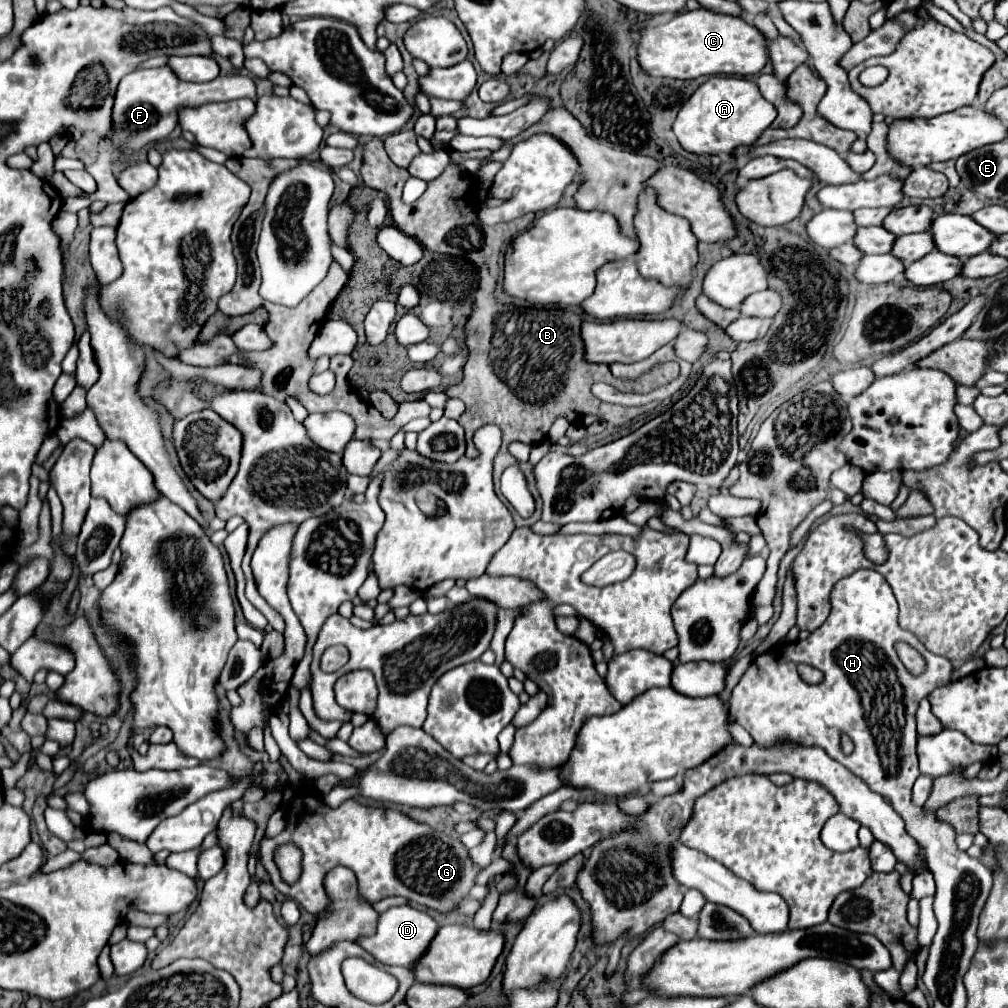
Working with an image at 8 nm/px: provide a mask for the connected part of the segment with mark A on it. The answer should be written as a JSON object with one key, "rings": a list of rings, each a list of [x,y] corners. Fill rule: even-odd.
{"rings":[[[712,76],[682,106],[674,122],[674,134],[680,144],[694,154],[732,154],[736,146],[754,144],[758,136],[774,122],[776,108],[758,90],[752,80],[738,76]]]}

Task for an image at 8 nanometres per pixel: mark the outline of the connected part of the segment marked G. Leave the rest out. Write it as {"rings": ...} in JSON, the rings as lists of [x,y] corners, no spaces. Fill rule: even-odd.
{"rings":[[[316,794],[298,796],[296,804],[292,798],[284,830],[274,838],[264,836],[260,840],[260,862],[270,876],[270,884],[290,900],[296,900],[310,914],[318,914],[330,904],[324,890],[324,876],[336,866],[346,866],[356,874],[358,892],[366,902],[404,896],[410,902],[440,912],[450,912],[466,898],[478,872],[458,838],[416,822],[394,808],[370,808],[354,798],[344,800],[338,808],[330,808]],[[286,842],[296,842],[304,852],[302,876],[292,886],[280,880],[278,868],[272,860],[276,844]]]}

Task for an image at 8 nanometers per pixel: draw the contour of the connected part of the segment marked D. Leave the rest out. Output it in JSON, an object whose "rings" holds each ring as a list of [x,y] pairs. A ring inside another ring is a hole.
{"rings":[[[396,906],[384,914],[380,914],[376,934],[362,938],[358,944],[362,948],[366,948],[370,954],[374,954],[376,960],[382,964],[414,968],[416,962],[426,954],[426,950],[428,950],[432,938],[436,936],[438,928],[440,926],[436,924],[436,920],[432,916],[428,916],[426,912],[420,912],[412,906]]]}

